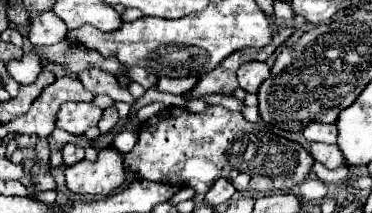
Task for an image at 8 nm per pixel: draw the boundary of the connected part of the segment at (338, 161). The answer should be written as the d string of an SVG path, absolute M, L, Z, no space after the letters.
M310 144L310 152L314 154L316 162L324 164L328 170L338 170L346 166L346 158L342 158L342 152L336 144Z

